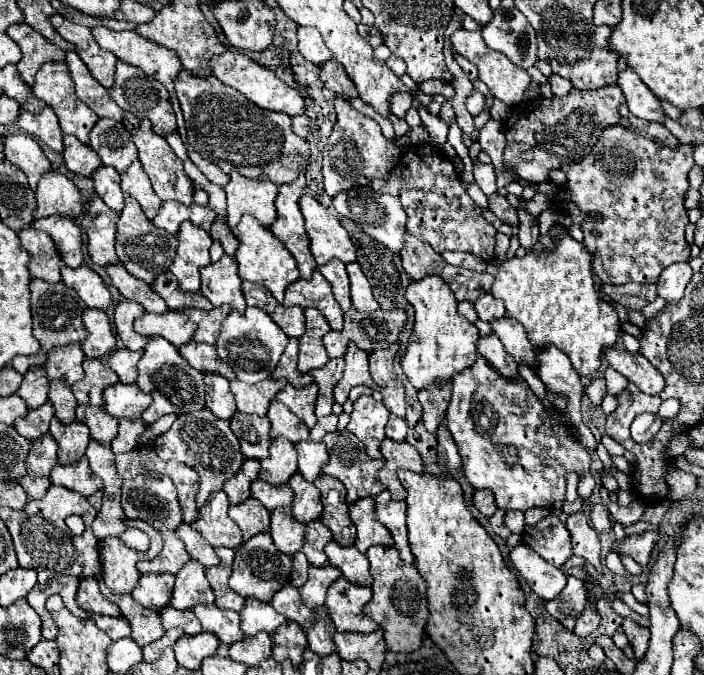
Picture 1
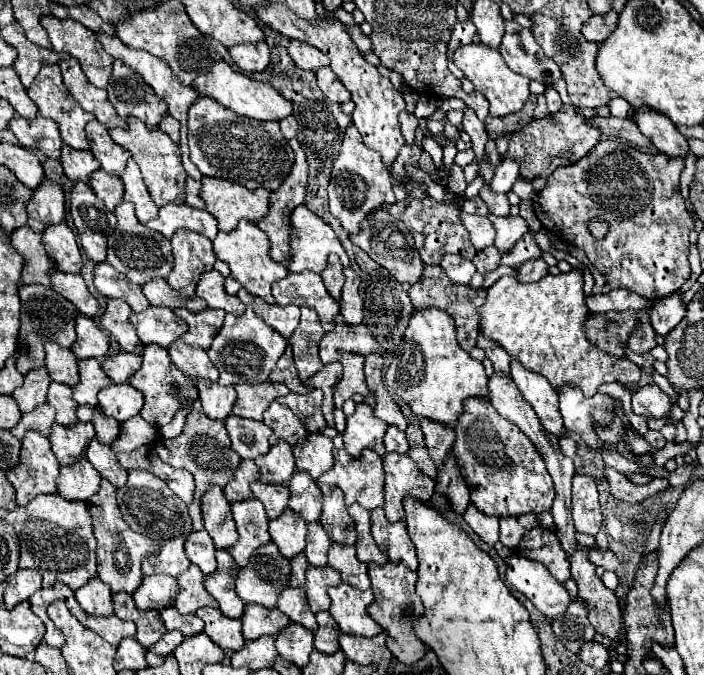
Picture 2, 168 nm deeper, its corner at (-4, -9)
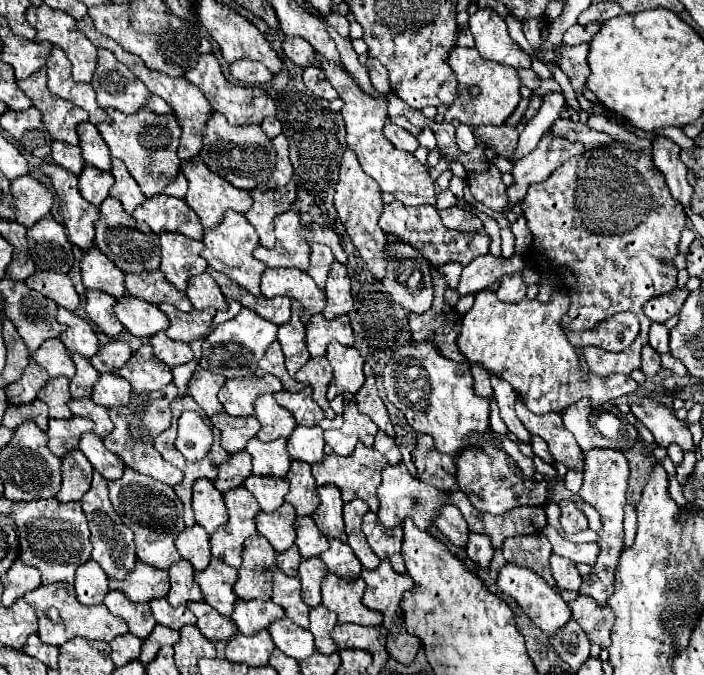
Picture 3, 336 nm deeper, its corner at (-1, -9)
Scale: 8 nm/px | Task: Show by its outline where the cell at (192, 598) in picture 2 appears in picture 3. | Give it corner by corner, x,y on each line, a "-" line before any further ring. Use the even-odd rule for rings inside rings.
182,559
176,565
170,567
168,571
170,575
170,593
168,593
168,603
178,607
178,605
186,605
190,601
202,601
202,593
198,589
198,583
194,581
194,567

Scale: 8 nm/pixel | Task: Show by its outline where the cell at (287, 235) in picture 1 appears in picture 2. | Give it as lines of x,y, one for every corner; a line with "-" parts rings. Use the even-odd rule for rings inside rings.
289,139
289,147
295,153
295,161
289,177
281,183
277,191
269,195
269,213
257,221
257,227
269,237
269,255
273,261
283,263
289,253
287,233
289,233
289,213
303,203
305,187
307,187
307,161
305,153
297,139

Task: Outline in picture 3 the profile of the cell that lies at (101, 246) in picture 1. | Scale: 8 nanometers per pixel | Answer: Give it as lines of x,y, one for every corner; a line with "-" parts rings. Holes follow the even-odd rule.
54,163
42,165
42,171
52,179
58,197
60,215
68,231
68,239
82,251
94,247
94,223
98,221
98,207
90,205
78,193
78,177

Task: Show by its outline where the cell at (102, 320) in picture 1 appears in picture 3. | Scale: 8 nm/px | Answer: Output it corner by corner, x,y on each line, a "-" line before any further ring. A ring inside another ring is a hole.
58,309
58,321
68,327
60,339
70,355
80,353
82,357
90,359
94,353
98,353
98,337
86,319
68,309

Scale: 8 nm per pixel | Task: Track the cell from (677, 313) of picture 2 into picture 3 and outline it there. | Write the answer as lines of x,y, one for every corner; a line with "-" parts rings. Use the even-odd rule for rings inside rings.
652,323
650,325
650,345
658,353
668,353
668,327
662,323

